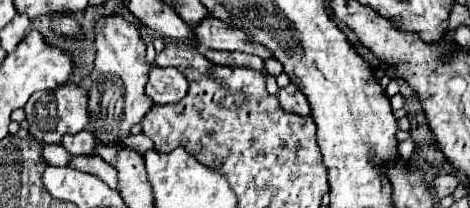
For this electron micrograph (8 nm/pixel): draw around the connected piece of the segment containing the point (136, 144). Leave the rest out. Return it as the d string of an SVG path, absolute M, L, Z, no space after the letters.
M138 134L138 136L128 136L126 140L122 140L122 146L132 148L132 150L136 150L136 152L144 154L144 152L148 152L148 150L152 150L152 148L154 148L154 142L152 142L148 136Z

